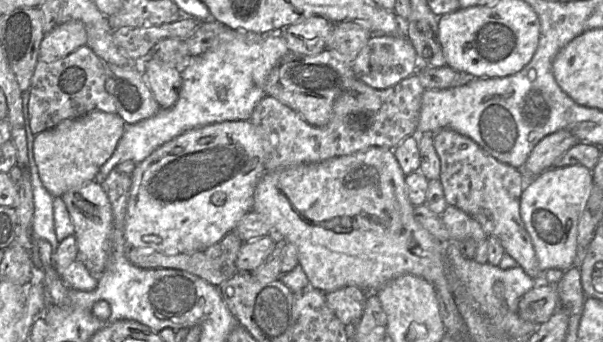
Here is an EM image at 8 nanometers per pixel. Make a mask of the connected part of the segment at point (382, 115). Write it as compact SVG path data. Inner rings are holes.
M416 73L385 89L370 87L354 78L351 84L335 100L333 112L328 123L321 127L311 126L290 107L272 96L265 95L254 107L249 119L259 130L259 136L263 143L266 155L265 172L272 172L300 164L319 163L369 147L382 147L393 150L406 137L417 135L416 129L424 91L425 88L421 85Z

